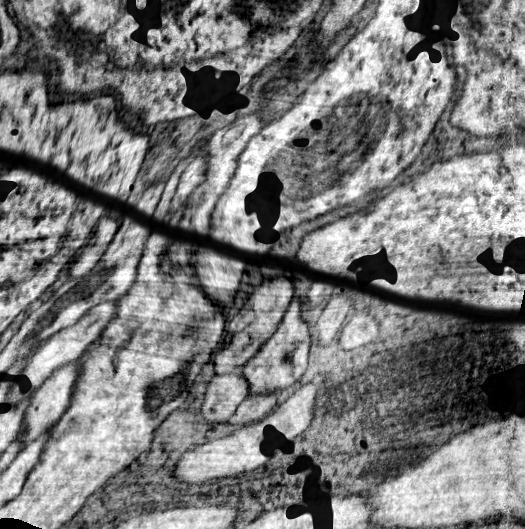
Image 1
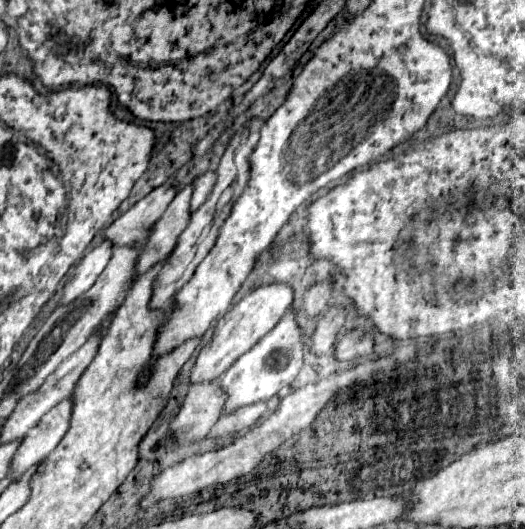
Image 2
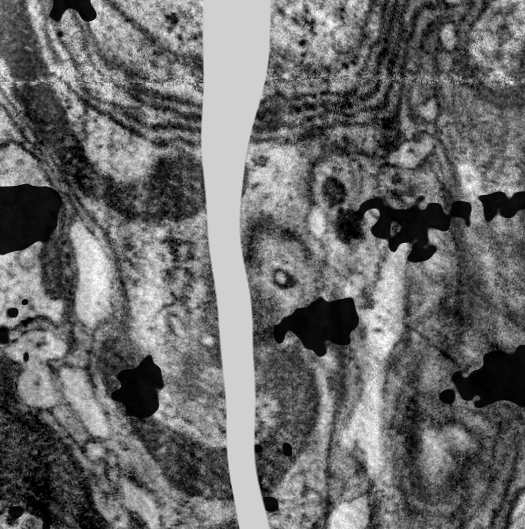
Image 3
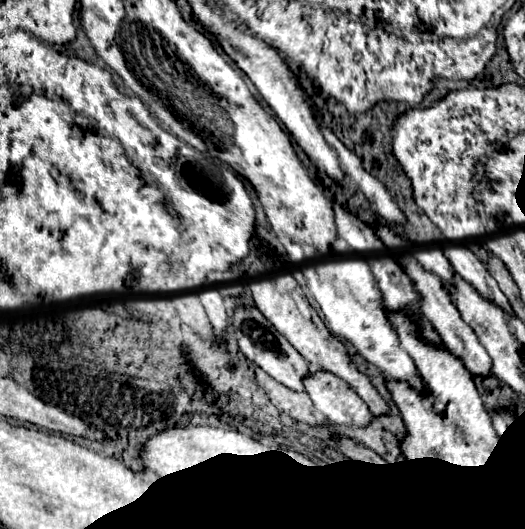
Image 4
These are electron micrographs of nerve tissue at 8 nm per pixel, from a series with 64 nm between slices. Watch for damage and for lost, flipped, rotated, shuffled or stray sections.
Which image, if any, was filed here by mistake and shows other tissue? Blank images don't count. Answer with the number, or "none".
3

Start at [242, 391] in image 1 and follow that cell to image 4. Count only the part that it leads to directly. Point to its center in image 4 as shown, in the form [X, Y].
[330, 395]

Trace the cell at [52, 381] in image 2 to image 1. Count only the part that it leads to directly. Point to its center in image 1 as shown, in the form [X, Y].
[67, 346]

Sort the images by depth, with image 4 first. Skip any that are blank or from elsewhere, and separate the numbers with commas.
4, 2, 1

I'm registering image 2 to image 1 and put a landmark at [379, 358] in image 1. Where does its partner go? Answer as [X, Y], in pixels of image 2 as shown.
[380, 367]

